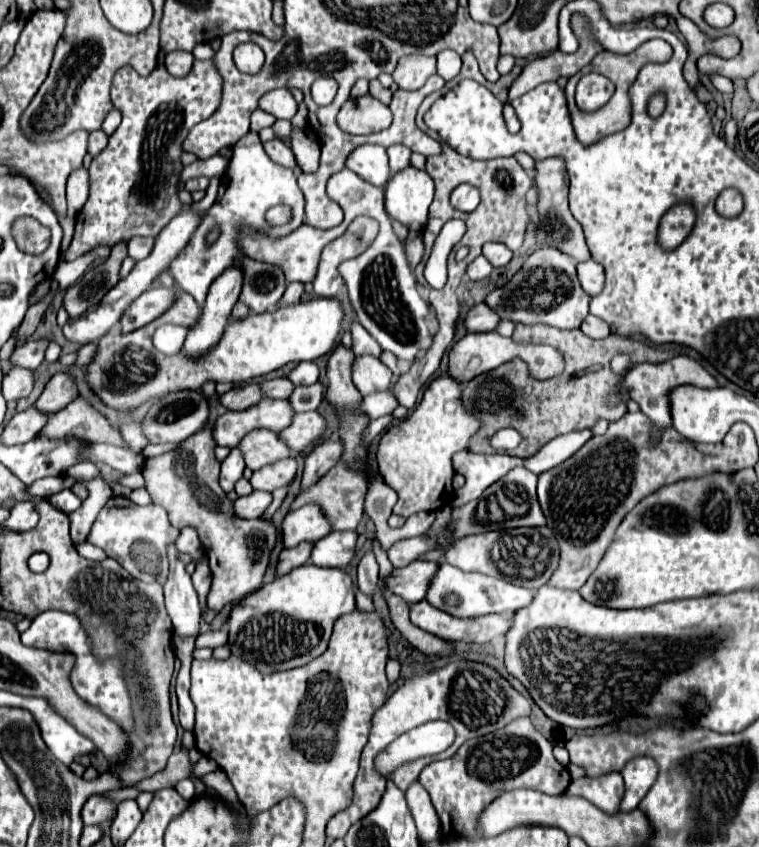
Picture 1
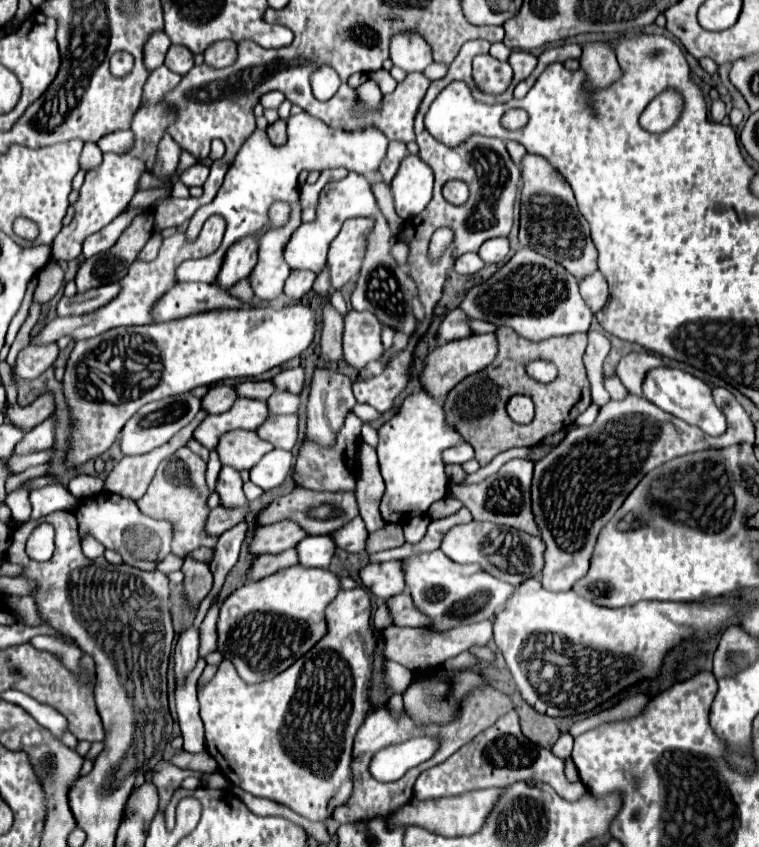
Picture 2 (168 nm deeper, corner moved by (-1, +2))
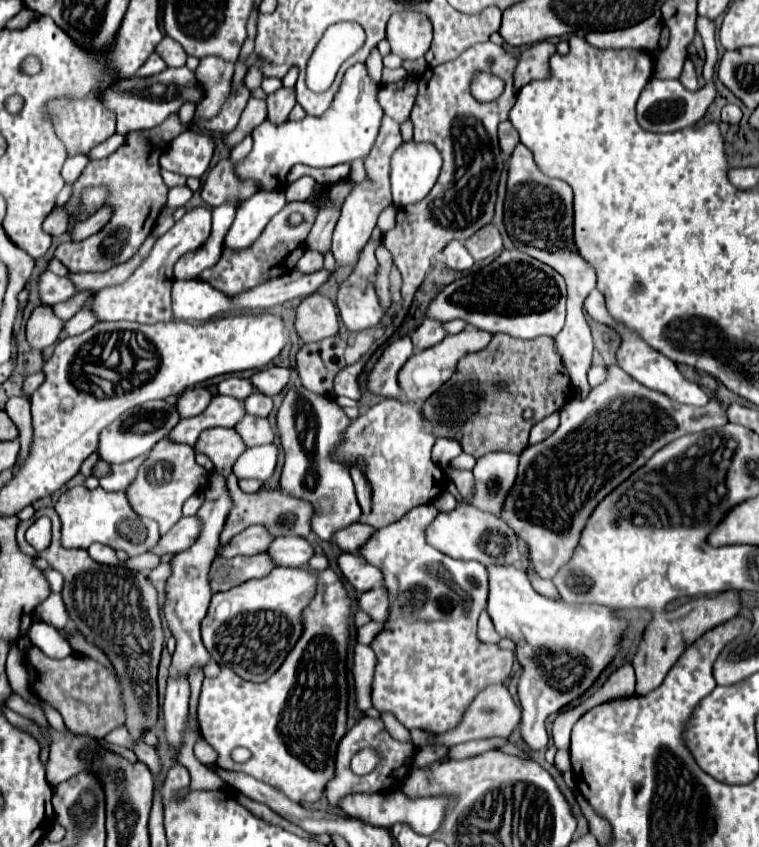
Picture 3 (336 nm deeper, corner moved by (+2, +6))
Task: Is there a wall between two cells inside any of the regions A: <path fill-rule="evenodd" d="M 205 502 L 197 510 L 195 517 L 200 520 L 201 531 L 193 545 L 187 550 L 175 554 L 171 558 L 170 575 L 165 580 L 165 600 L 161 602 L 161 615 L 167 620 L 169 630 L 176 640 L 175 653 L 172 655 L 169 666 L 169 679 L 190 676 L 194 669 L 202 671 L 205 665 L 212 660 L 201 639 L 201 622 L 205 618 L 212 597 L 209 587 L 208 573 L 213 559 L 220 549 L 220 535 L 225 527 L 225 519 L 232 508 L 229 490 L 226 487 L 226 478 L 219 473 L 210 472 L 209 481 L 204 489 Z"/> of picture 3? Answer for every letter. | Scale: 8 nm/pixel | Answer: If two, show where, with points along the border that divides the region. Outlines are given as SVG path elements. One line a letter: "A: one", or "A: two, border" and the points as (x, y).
A: one

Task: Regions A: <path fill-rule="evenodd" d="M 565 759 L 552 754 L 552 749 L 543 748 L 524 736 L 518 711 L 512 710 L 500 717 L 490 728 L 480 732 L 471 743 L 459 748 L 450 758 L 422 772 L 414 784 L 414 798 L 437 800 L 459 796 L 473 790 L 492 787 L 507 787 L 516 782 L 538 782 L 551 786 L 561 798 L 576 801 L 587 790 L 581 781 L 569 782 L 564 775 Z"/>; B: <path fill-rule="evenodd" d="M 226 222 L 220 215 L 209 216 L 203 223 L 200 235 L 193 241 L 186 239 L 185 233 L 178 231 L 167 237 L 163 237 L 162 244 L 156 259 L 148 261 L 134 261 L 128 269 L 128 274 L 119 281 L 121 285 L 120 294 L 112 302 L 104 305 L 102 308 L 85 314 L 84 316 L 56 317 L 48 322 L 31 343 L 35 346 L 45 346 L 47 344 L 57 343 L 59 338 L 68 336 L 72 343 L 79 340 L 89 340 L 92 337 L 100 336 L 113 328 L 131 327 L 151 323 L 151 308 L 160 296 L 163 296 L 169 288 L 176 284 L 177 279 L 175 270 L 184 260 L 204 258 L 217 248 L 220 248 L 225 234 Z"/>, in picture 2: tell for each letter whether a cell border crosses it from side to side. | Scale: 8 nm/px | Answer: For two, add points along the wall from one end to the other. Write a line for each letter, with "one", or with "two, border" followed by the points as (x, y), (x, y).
A: one
B: one

